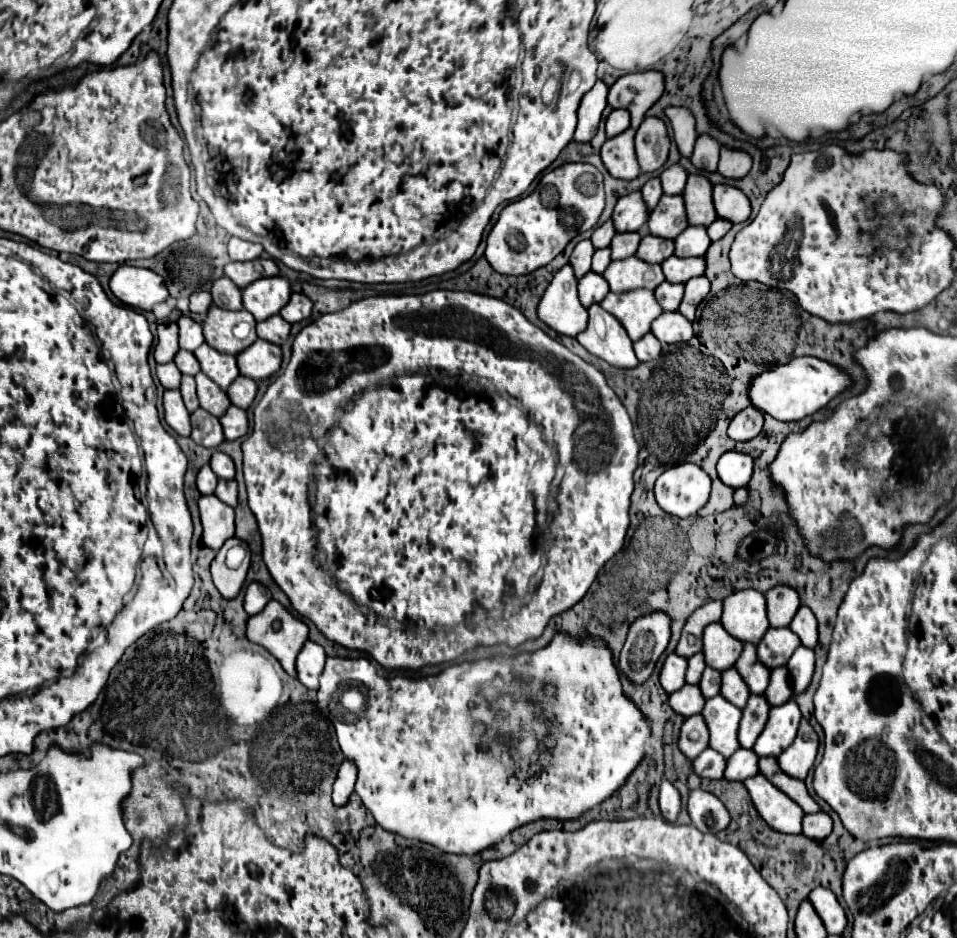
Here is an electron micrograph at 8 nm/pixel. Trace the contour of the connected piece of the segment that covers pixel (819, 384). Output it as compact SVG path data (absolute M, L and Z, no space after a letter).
M803 356L803 358L793 358L787 364L777 366L775 370L767 370L755 376L755 380L751 380L751 388L747 396L751 396L751 404L763 414L773 416L775 420L793 422L793 420L811 416L819 408L827 406L827 402L833 396L837 396L841 390L849 386L851 386L851 380L841 368L829 362L817 360L813 356Z

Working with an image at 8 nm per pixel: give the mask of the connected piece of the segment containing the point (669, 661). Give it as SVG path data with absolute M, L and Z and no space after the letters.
M669 654L663 662L663 668L659 672L659 682L661 688L667 694L677 692L681 686L685 686L685 670L687 670L687 660L675 654Z

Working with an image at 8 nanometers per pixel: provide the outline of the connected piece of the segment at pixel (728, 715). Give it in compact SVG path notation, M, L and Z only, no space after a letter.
M715 696L703 706L703 720L709 730L709 748L729 758L737 748L737 728L741 720L741 710L727 702L723 696Z

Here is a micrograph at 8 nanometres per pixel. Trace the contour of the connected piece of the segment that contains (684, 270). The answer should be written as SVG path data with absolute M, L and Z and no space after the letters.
M671 256L661 264L661 268L663 268L663 274L665 274L667 282L685 284L691 278L703 276L705 260L703 258L677 258L677 256Z

